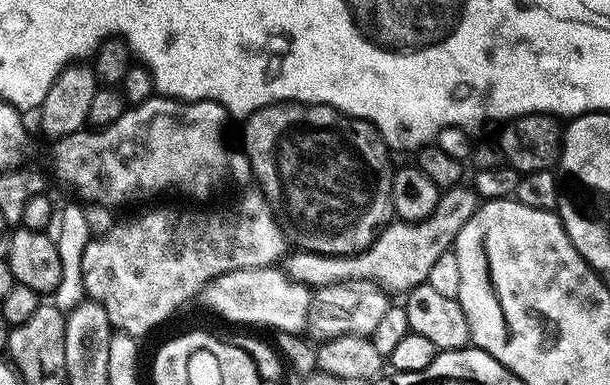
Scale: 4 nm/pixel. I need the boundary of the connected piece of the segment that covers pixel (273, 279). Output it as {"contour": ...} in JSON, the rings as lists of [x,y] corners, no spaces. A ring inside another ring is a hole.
{"contour":[[[278,267],[246,268],[221,274],[203,287],[201,300],[219,316],[235,324],[264,324],[270,330],[283,329],[302,333],[307,323],[311,305],[312,289],[287,278],[287,273]]]}

